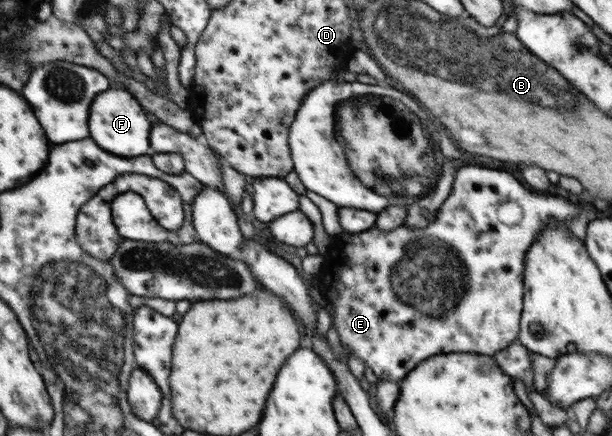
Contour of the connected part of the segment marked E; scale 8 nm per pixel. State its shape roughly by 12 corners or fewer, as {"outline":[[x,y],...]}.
{"outline":[[456,171],[425,228],[341,232],[317,301],[399,381],[517,341],[525,256],[581,212]]}

